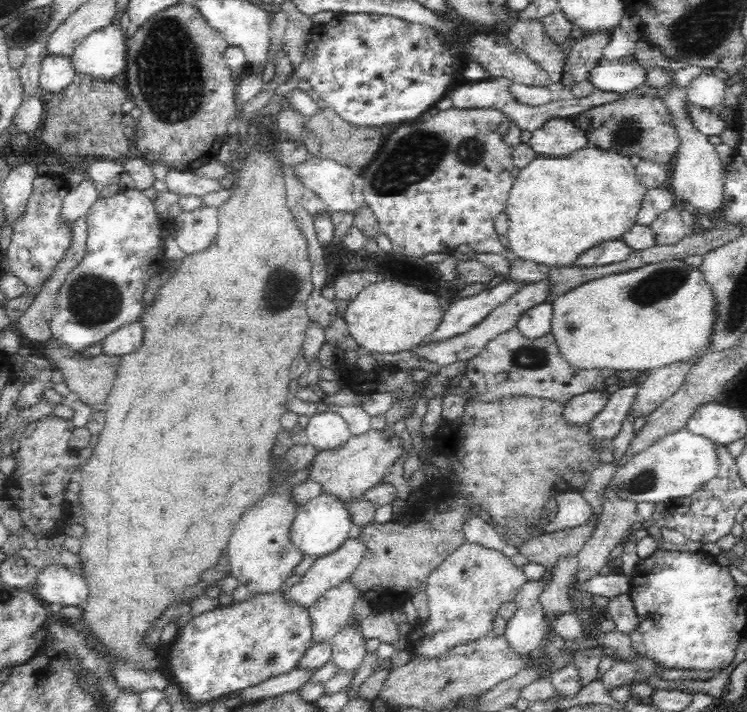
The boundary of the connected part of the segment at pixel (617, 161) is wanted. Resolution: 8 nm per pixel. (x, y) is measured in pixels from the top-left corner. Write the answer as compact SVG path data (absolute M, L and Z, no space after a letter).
M586 146L570 152L564 158L540 154L520 170L506 200L504 212L508 216L510 250L514 250L524 262L544 264L548 268L572 266L576 256L584 250L600 246L602 242L620 240L628 228L636 226L646 192L648 190L640 186L640 180L636 178L636 166L632 166L630 156L622 156L614 150Z

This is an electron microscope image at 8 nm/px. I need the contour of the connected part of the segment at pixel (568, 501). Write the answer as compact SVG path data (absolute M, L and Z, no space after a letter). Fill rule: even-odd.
M570 492L570 494L560 494L560 496L556 494L554 498L558 502L558 514L556 514L554 522L550 522L544 528L546 534L580 528L580 526L594 522L592 518L596 514L592 512L592 506L580 496L580 492Z

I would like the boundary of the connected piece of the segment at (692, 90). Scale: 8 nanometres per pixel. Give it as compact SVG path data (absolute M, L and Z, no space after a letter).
M700 70L700 74L688 84L690 106L700 106L702 110L718 110L718 106L722 106L724 102L726 88L728 86L724 84L718 72Z

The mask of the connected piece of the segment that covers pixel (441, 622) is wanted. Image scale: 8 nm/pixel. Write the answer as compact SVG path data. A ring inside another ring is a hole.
M464 540L464 544L428 578L426 594L430 602L430 620L428 624L420 624L420 628L410 634L412 654L432 658L460 642L486 636L492 630L492 620L498 616L500 606L516 600L526 582L528 578L524 570L512 566L502 552Z

